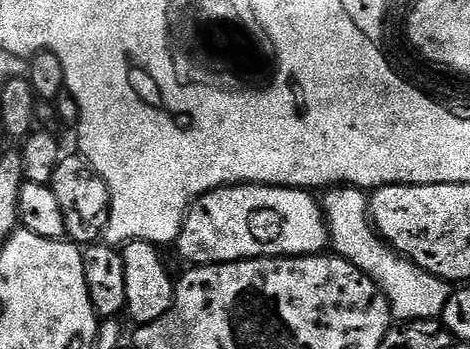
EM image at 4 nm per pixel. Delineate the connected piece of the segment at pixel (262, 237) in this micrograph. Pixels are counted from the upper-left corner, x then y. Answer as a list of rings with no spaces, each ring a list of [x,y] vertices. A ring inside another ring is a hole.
[[[243,184],[240,186],[221,186],[207,194],[201,194],[197,200],[190,205],[190,211],[182,222],[182,231],[178,233],[176,249],[184,261],[194,266],[218,266],[221,262],[243,262],[246,258],[303,258],[306,254],[321,254],[327,249],[330,233],[326,227],[326,218],[322,214],[322,204],[317,197],[313,198],[311,191],[297,186],[256,186]]]

